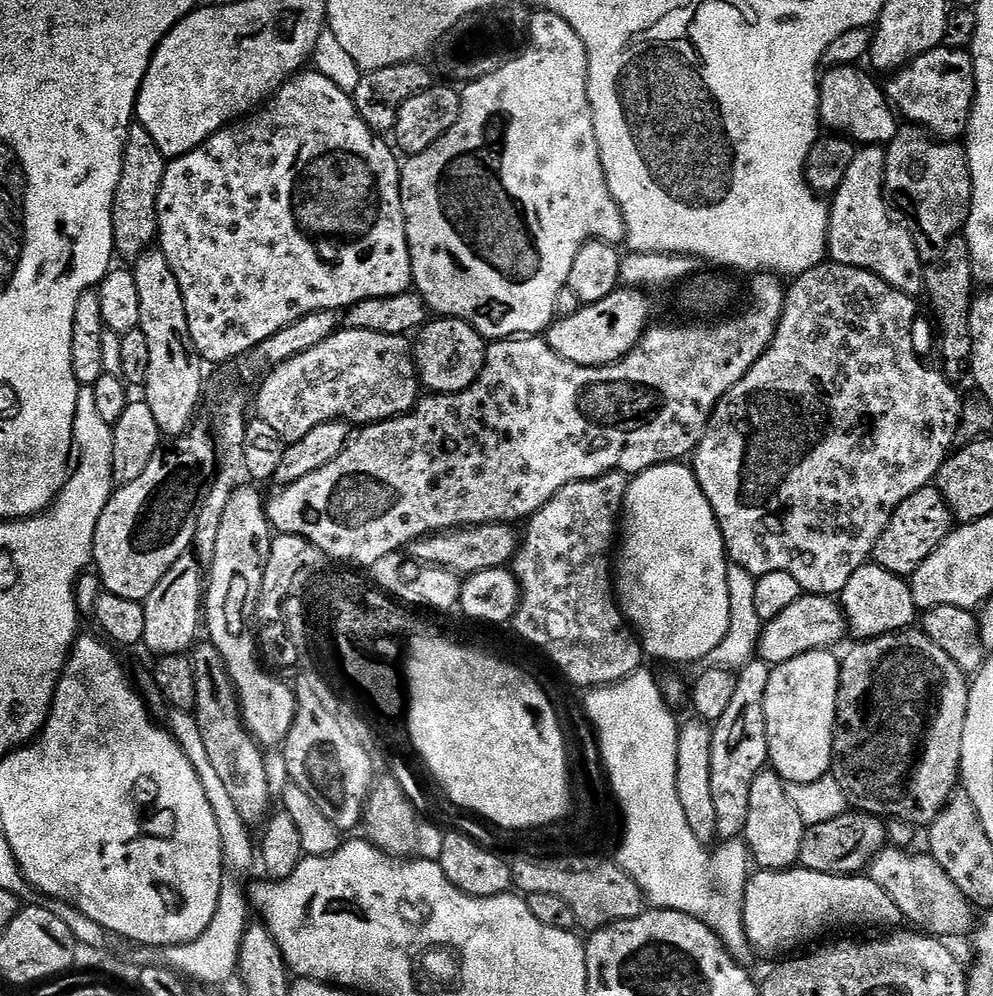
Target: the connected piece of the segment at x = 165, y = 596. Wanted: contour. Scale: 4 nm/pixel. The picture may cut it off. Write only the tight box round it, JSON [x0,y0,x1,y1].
[142,554,206,657]

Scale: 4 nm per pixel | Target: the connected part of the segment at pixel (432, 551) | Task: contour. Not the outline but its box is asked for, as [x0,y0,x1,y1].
[411,524,521,574]

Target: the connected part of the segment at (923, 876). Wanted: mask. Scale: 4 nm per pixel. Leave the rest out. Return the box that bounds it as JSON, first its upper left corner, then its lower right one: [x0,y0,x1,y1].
[866,846,977,938]

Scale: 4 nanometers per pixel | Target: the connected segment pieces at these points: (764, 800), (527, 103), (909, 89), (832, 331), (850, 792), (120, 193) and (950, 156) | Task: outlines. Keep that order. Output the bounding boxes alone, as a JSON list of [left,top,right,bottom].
[[743,770,805,869],[400,10,628,342],[886,46,976,138],[690,262,964,597],[831,630,969,825],[112,122,166,258],[884,126,972,262]]

